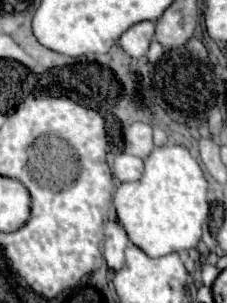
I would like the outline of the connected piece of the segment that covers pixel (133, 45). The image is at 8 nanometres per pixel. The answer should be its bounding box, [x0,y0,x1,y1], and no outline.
[120,21,154,57]

